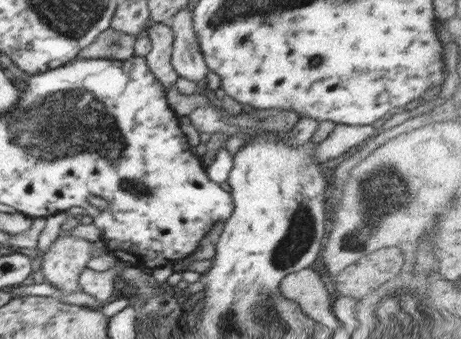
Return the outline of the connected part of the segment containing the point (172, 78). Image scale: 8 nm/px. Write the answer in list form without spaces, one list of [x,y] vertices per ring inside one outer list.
[[[150,22],[145,29],[152,43],[150,53],[145,57],[146,64],[151,69],[151,73],[155,74],[156,79],[164,85],[164,91],[167,91],[175,85],[178,78],[171,63],[174,33],[169,22]]]

